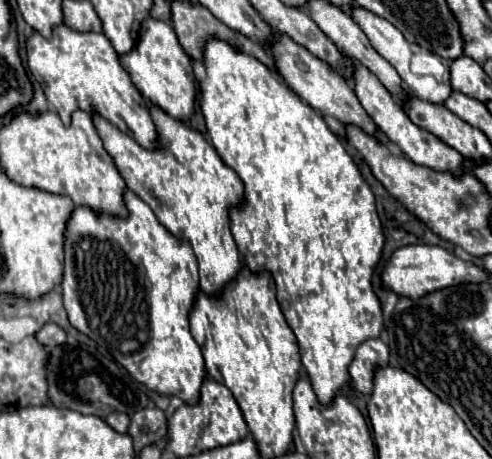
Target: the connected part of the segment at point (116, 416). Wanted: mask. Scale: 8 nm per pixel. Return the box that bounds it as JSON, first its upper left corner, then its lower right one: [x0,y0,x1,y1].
[106,413,130,433]

